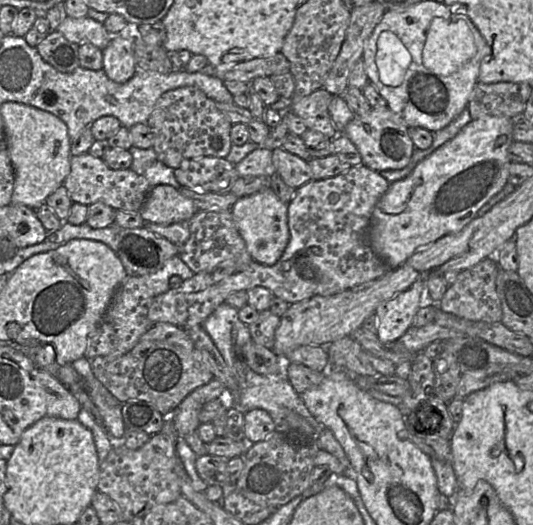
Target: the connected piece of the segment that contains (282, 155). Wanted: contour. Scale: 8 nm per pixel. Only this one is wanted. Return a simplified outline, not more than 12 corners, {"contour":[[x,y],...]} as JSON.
{"contour":[[283,147],[272,151],[282,180],[297,189],[312,180],[309,162]]}

